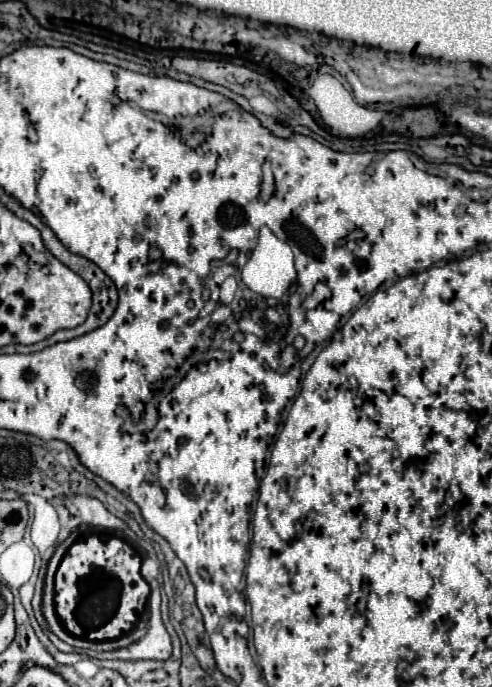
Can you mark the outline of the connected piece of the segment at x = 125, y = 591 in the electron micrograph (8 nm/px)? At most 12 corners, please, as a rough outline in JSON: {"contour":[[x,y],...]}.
{"contour":[[120,537],[76,541],[55,574],[68,633],[112,641],[148,583]]}

